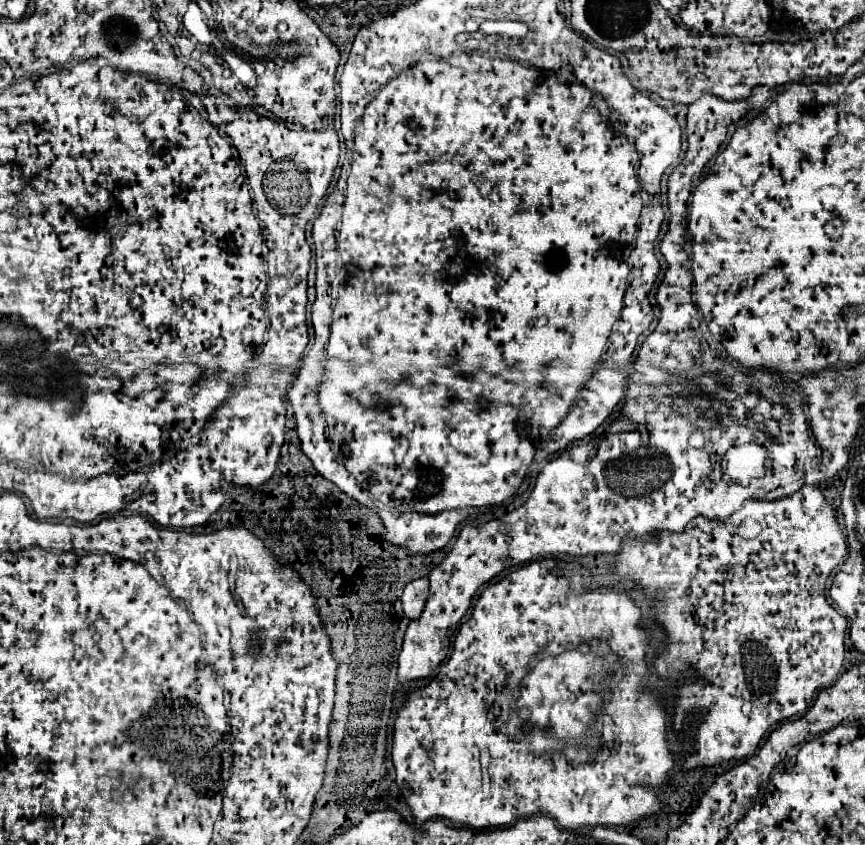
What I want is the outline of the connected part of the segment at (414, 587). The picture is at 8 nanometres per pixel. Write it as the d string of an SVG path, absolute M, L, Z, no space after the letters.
M421 577L421 579L415 579L411 581L405 591L403 591L403 597L401 597L401 603L403 603L403 611L405 615L413 621L413 619L419 619L423 607L425 607L425 601L427 601L427 595L429 595L429 579L427 577Z

